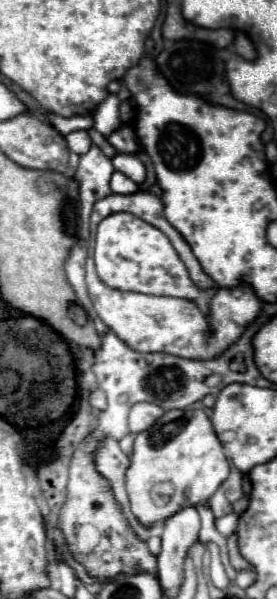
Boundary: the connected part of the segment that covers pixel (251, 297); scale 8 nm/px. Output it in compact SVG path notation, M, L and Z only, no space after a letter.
M93 248L87 258L87 288L97 316L133 350L137 352L167 352L191 360L209 360L219 356L233 344L243 328L261 312L261 300L249 284L233 288L219 288L209 302L209 316L205 316L193 302L167 296L149 296L139 292L121 292L109 288L95 272Z

